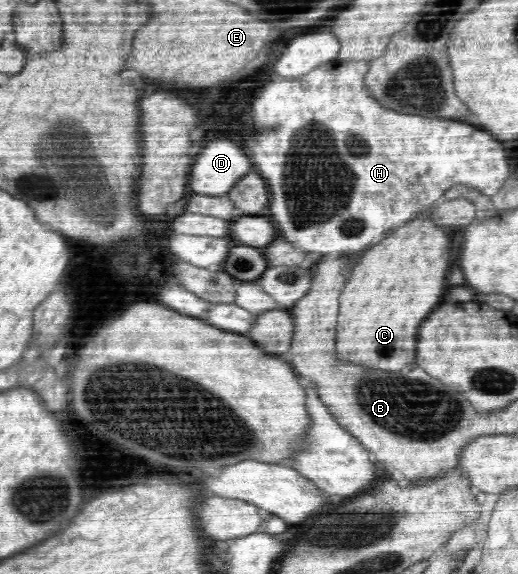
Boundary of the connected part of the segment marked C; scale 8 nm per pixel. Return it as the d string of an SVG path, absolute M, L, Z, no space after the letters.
M417 215L413 221L392 229L379 243L366 250L354 267L355 271L338 299L341 311L336 327L337 357L345 357L346 362L357 365L399 371L403 365L415 361L413 341L417 341L417 329L433 307L437 307L437 299L445 293L445 279L451 267L449 227L437 227L435 217Z

